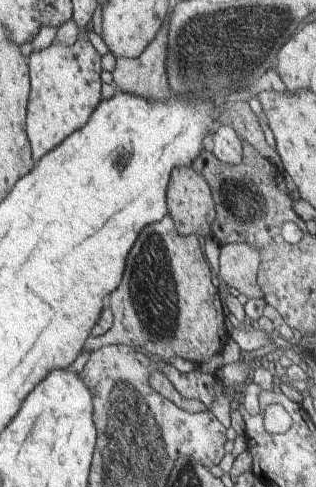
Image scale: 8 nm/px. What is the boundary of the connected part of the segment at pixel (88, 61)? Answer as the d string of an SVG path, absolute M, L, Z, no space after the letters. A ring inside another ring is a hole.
M81 36L72 44L53 40L44 49L27 57L30 92L26 109L26 134L34 162L55 149L66 137L81 129L101 101L101 55Z

